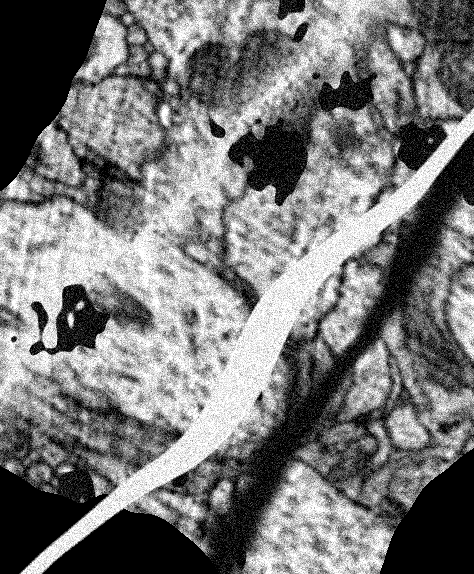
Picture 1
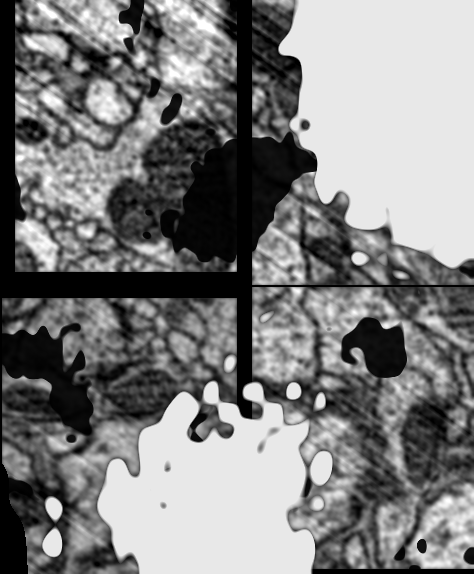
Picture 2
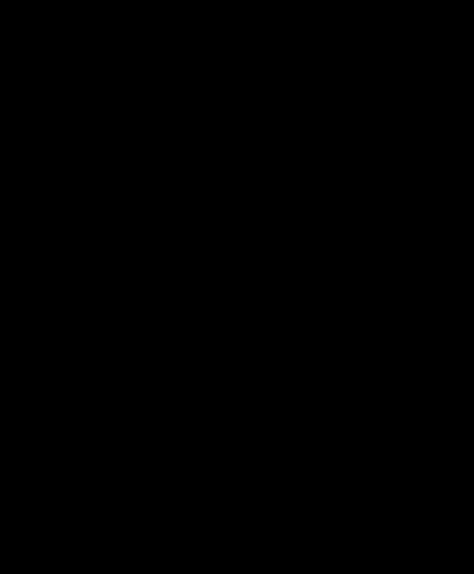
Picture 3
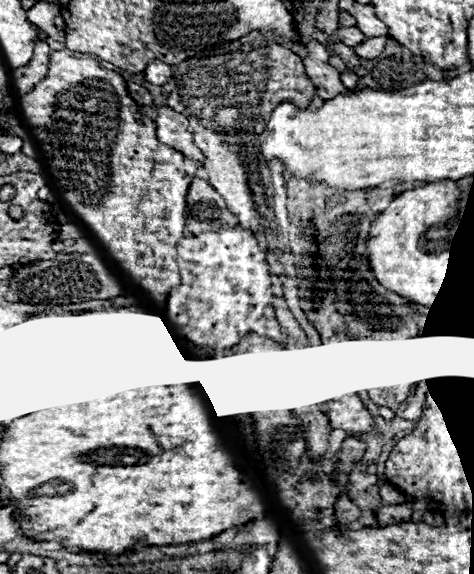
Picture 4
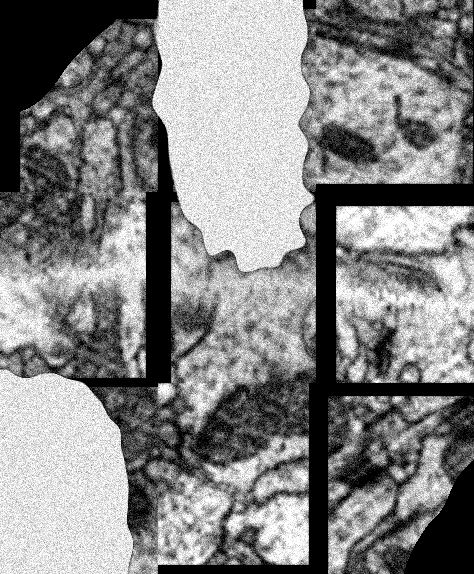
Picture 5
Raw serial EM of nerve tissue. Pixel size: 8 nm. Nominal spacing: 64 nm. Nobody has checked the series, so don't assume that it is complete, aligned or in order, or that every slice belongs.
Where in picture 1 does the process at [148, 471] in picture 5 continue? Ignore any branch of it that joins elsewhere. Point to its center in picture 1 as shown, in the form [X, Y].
[406, 45]

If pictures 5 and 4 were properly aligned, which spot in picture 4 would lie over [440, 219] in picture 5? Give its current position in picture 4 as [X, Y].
[42, 439]

